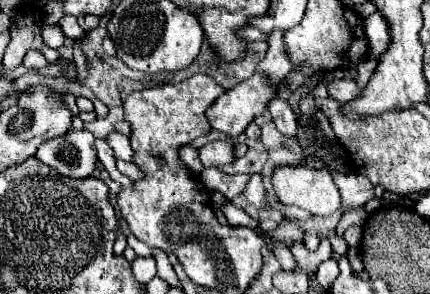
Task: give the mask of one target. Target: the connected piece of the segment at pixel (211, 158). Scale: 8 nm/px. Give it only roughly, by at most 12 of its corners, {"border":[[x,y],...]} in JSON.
{"border":[[212,141],[198,149],[204,167],[232,163],[232,141]]}

